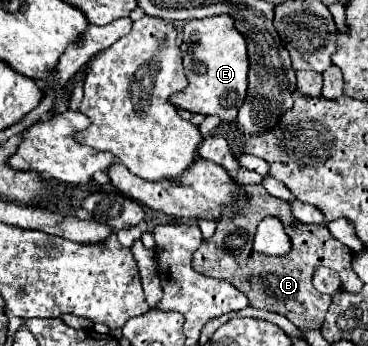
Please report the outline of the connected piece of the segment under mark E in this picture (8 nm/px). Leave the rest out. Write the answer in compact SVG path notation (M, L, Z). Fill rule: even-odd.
M212 16L202 20L190 20L182 32L182 56L184 70L188 76L188 86L176 92L170 102L178 108L190 110L194 114L216 114L224 122L236 118L238 108L246 100L248 90L248 70L250 60L246 54L246 40L236 30L230 16Z

